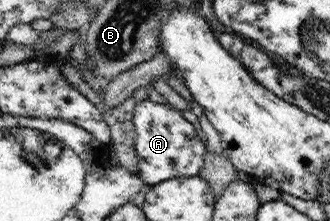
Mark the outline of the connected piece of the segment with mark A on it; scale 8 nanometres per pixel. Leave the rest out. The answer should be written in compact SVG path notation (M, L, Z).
M150 99L139 101L134 110L134 129L137 173L149 187L169 179L200 175L206 166L205 142L199 138L193 124L189 124L175 107L155 103Z

